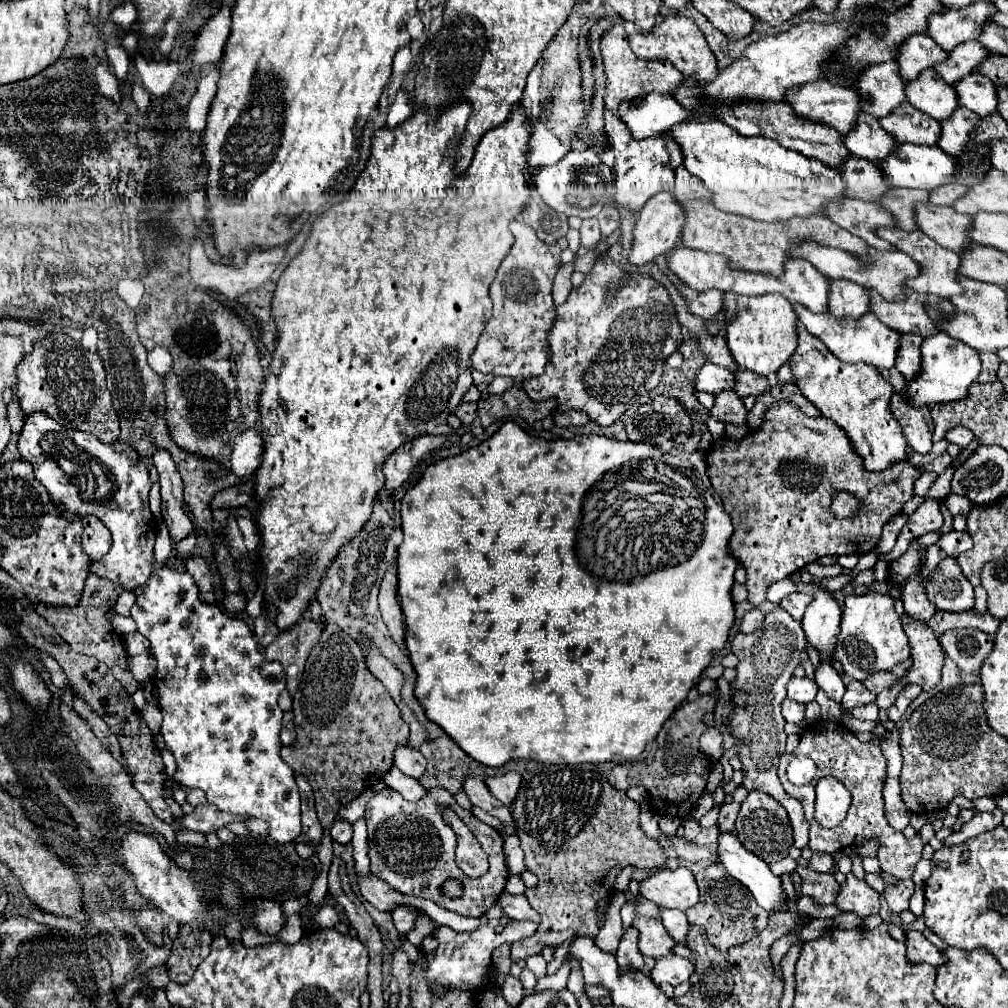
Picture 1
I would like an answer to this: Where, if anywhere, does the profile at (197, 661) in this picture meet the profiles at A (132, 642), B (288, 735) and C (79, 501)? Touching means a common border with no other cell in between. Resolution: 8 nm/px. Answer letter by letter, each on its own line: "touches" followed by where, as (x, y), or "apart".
A: touches (144, 637)
B: touches (280, 729)
C: touches (147, 581)

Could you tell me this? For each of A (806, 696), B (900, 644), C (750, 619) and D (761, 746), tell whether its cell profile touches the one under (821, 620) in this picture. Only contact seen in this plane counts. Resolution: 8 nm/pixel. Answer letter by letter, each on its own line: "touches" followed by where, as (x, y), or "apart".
A: apart
B: touches (837, 636)
C: apart
D: touches (803, 631)

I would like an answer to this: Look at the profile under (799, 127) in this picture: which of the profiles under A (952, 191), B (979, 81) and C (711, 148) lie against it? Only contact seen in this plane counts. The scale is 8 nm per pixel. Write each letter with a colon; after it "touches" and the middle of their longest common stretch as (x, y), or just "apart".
A: apart
B: apart
C: touches (778, 143)

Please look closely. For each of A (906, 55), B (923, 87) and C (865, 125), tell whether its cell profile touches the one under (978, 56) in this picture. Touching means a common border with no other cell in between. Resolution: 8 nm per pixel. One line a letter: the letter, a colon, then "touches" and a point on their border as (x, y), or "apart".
A: touches (940, 61)
B: touches (941, 77)
C: apart

